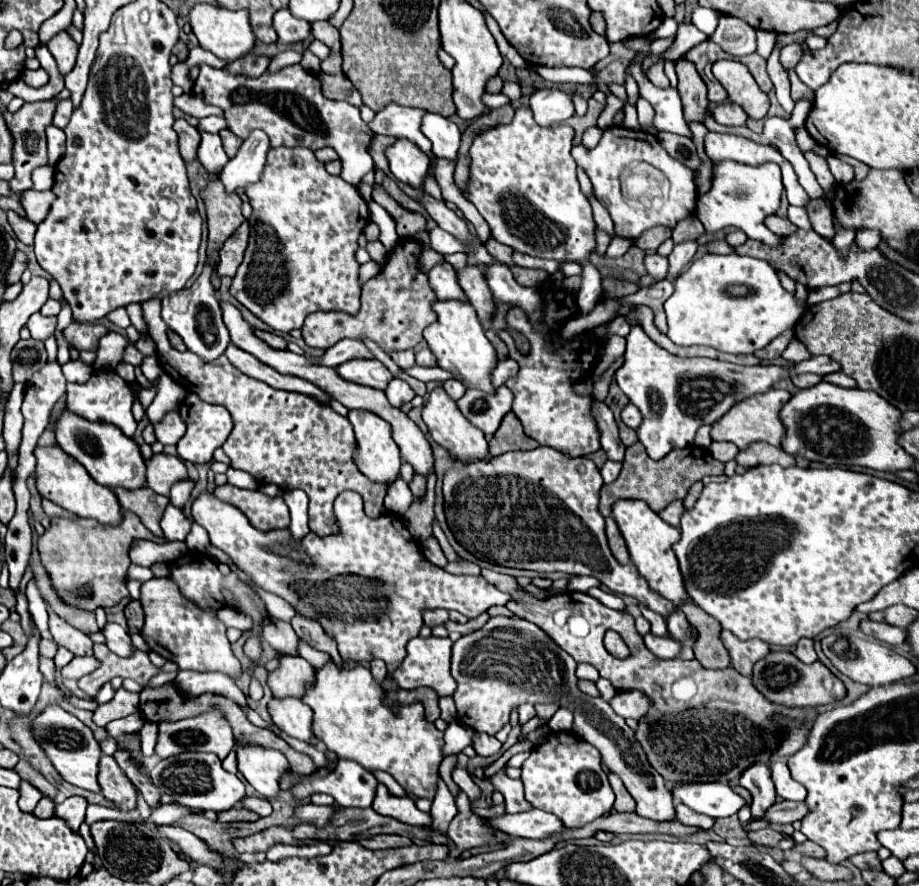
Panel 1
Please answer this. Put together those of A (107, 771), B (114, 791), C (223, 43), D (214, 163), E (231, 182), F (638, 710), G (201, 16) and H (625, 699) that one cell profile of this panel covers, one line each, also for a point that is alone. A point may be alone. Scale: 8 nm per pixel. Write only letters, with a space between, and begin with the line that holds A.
A B
C G
D
E
F H

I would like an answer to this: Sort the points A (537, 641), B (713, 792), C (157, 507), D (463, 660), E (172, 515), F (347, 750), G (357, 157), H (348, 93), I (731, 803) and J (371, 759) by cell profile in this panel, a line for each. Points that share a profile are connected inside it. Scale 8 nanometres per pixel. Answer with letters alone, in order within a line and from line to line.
A D
B I
C
E
F J
G
H

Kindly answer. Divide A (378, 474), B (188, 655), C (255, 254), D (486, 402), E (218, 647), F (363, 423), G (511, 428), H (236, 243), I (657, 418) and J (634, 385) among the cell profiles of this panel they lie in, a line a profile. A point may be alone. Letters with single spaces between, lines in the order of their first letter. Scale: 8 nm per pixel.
A F
B E
C
D
G
H
I J

